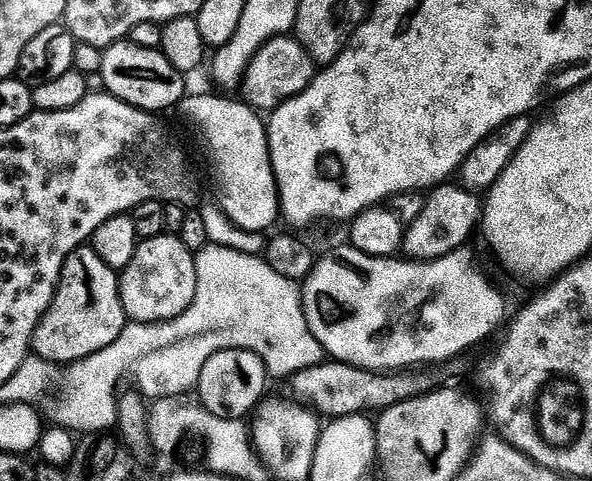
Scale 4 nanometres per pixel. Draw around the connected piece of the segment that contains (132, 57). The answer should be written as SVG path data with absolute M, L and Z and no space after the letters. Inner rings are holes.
M117 42L101 54L101 82L106 91L140 110L163 112L178 105L187 94L185 82L160 49L148 50L133 42Z

